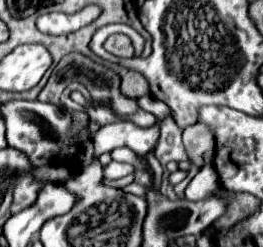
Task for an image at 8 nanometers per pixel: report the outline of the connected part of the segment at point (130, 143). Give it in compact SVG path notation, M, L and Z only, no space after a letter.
M123 120L123 122L101 126L95 136L90 136L85 128L79 134L79 144L87 140L91 141L97 157L121 146L127 146L135 154L145 156L151 148L157 146L157 138L159 138L159 124L153 128L139 128L133 122Z

